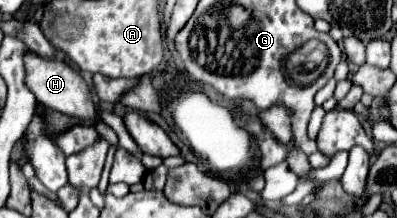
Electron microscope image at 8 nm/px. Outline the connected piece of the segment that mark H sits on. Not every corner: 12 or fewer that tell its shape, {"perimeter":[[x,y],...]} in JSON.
{"perimeter":[[24,55],[26,85],[54,111],[96,121],[88,83],[62,59]]}

